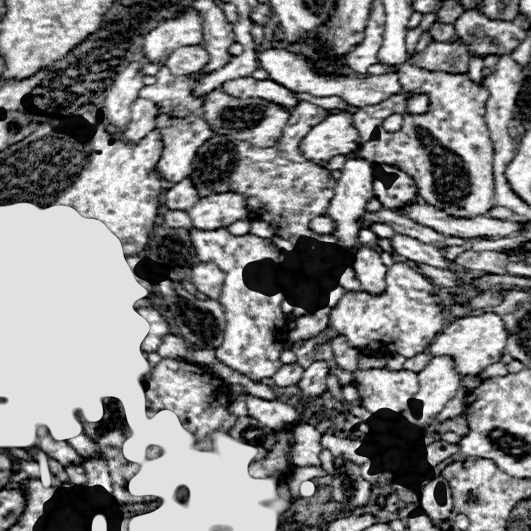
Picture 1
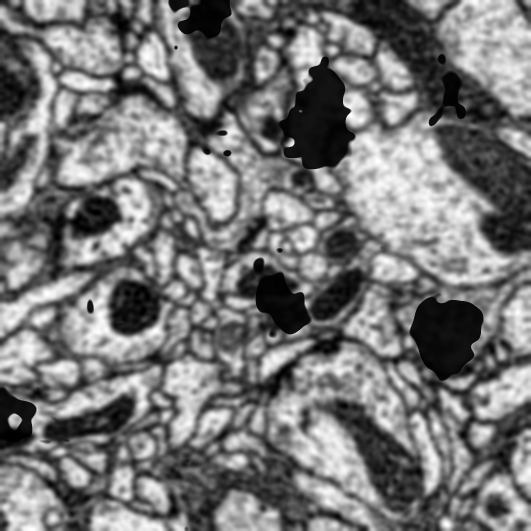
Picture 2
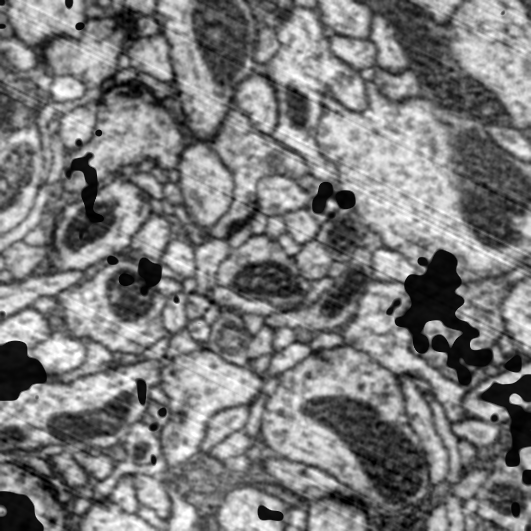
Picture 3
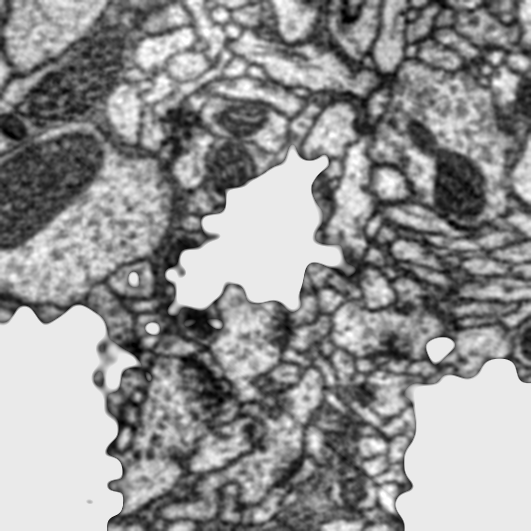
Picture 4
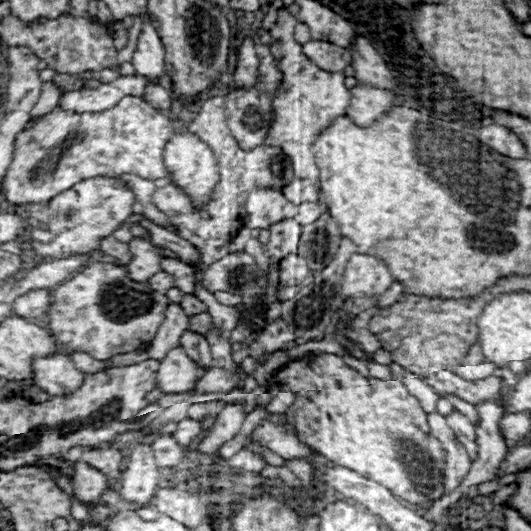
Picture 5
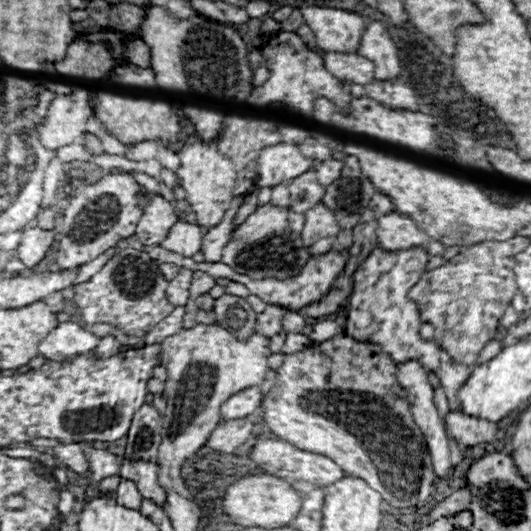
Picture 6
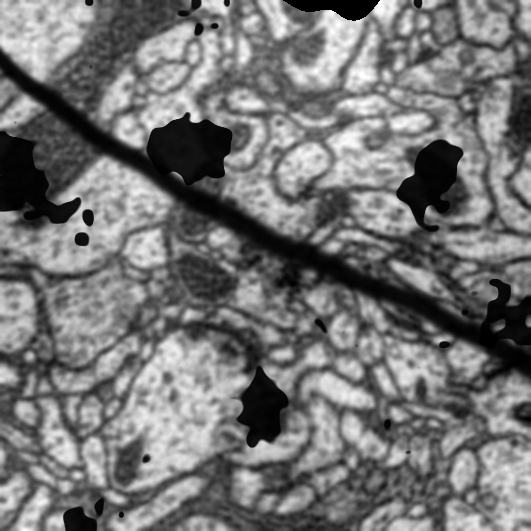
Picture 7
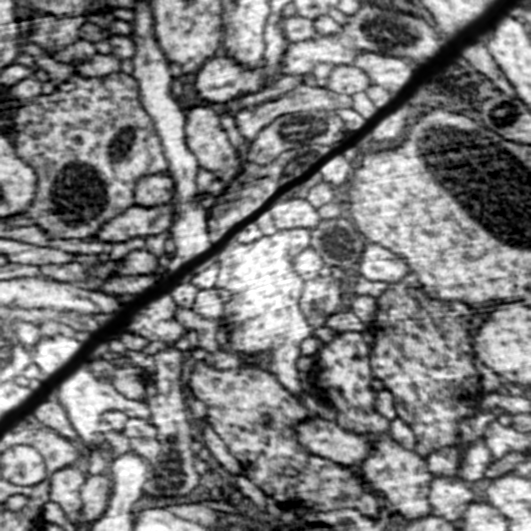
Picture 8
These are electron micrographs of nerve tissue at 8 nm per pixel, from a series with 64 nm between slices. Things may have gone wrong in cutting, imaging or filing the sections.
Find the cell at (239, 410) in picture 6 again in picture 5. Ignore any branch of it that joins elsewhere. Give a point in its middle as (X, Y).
(229, 423)

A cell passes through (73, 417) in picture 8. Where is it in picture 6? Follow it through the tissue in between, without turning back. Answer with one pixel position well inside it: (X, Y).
(67, 342)

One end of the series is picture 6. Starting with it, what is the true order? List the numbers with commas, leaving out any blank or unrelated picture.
6, 3, 2, 5, 7, 1, 4, 8

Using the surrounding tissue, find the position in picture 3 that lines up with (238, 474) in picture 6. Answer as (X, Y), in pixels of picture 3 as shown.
(234, 483)

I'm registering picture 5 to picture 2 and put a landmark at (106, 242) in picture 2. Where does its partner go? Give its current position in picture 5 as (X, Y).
(71, 242)

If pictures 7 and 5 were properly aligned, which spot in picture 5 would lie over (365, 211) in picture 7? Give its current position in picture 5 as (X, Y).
(117, 199)

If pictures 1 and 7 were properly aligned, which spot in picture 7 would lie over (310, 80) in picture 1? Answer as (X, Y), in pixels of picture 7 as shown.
(292, 96)

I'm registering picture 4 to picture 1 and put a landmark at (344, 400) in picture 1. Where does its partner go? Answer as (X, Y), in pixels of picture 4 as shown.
(346, 397)

